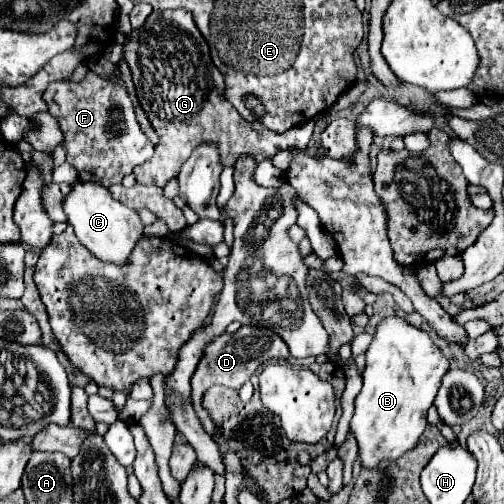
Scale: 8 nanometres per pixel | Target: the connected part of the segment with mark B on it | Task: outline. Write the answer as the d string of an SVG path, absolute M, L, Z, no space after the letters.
M400 316L382 318L366 350L364 384L356 396L356 410L350 422L360 446L360 460L366 468L376 466L380 458L398 458L418 442L426 428L426 412L446 372L448 360L424 330L408 324Z

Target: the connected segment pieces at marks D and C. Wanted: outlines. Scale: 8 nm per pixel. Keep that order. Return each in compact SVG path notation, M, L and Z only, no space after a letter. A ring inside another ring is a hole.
M242 326L236 334L222 334L218 336L206 350L204 350L204 356L202 360L198 362L198 368L192 376L192 408L196 412L196 416L200 418L204 430L212 436L212 438L218 438L222 434L220 426L208 416L208 412L200 406L200 398L202 394L214 386L214 384L222 384L222 386L228 386L228 388L234 388L238 390L244 382L250 380L250 376L258 370L260 364L272 360L272 358L286 358L286 346L284 342L280 340L280 336L276 336L272 330L268 328L258 328L258 326Z
M76 182L72 192L64 200L64 212L68 216L68 224L72 224L78 240L102 262L110 262L116 266L124 266L130 260L130 254L138 240L142 238L142 222L136 210L126 208L118 200L110 196L110 192L102 184L92 182Z

